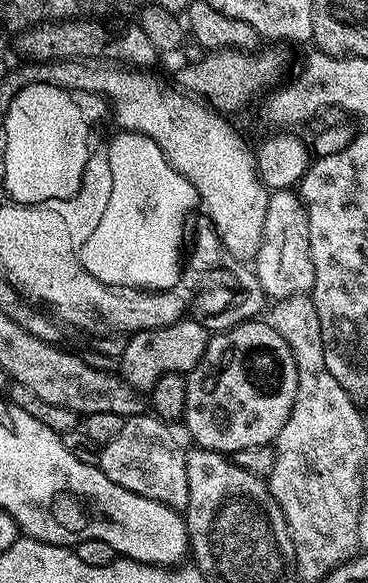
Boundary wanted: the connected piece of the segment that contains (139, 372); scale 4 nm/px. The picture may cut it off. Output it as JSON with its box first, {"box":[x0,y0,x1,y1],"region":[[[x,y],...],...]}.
{"box":[120,318,211,393],"region":[[[183,318],[163,328],[143,328],[129,337],[127,350],[120,359],[120,375],[127,384],[138,389],[139,393],[149,393],[150,388],[156,386],[160,378],[164,378],[164,374],[193,372],[210,345],[210,337],[211,333],[193,318]]]}

